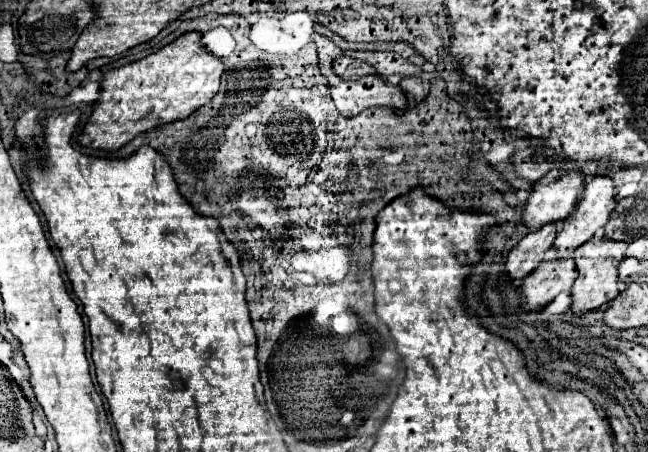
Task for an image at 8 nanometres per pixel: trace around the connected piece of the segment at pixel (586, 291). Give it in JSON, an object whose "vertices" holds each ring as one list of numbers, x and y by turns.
{"vertices":[[592,238,572,252,572,258,578,268,578,278,570,290,574,296,574,304,572,304,574,314,584,314,586,310,606,306,610,300,614,300,618,296,618,292,620,292,616,286,618,266,624,260,626,248,628,248,626,242,618,242,618,240,610,240,610,238]]}

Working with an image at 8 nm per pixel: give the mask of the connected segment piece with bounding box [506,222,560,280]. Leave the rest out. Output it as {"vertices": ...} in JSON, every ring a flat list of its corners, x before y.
{"vertices":[[550,222,528,236,524,236,508,254,506,260,506,272,512,280,518,280,526,274,530,274,544,258,546,250,554,244,554,238,558,234,560,226,558,222]]}

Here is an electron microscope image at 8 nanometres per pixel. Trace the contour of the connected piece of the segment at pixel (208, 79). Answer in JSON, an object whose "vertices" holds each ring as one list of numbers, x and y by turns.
{"vertices":[[186,32,152,56,106,72,102,94,80,134,80,144,100,150,118,150,140,132,156,128,160,120,166,124,182,120,208,104,218,94,224,62,208,52,200,40,200,32]]}

